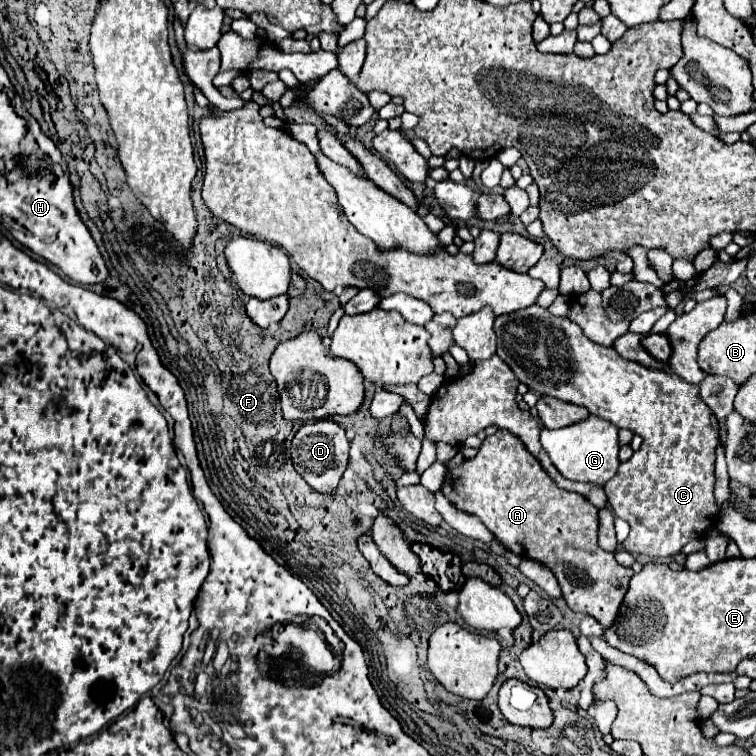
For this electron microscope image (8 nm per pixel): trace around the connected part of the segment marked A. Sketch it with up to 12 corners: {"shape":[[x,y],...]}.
{"shape":[[508,430],[442,494],[548,566],[574,612],[614,624],[632,568],[598,508],[560,490]]}

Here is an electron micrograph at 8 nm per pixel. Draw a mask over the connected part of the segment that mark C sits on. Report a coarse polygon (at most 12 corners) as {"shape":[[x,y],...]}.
{"shape":[[528,306],[496,318],[530,390],[628,428],[604,492],[630,554],[718,518],[718,430],[688,384]]}

